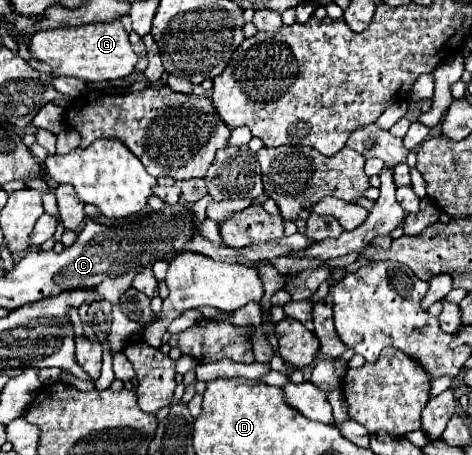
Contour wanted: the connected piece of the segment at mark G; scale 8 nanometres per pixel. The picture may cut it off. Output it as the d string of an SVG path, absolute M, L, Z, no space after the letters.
M119 21L35 33L29 51L37 61L47 63L53 69L53 75L69 75L87 83L123 79L133 73L133 67L137 63L137 55L131 49L129 35Z

